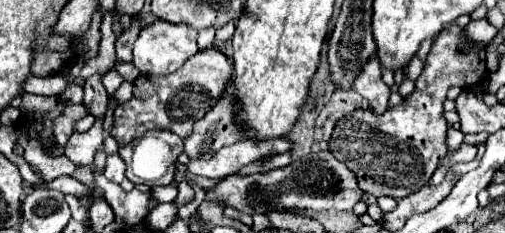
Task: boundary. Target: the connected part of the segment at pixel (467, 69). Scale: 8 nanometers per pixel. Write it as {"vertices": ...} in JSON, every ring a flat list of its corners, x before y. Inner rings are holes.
{"vertices":[[452,23,434,41,424,63,424,71,416,79,416,89,410,97,406,97,398,107,390,107,384,115,374,115,370,109,358,109,338,121,330,137,330,153,358,175,362,191,374,195,376,199,388,195,398,201,430,181,432,173,448,153,442,143,442,139,446,139,446,119,442,107,446,91,452,85,472,89,488,75,482,53,484,47,464,47,464,43,470,43,470,39,462,27]]}

